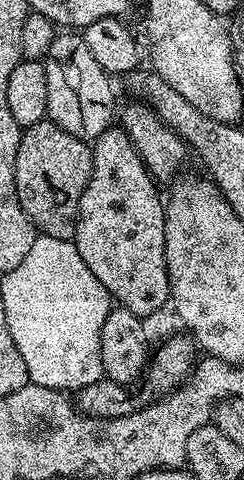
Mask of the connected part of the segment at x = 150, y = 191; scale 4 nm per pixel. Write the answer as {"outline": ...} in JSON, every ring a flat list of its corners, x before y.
{"outline":[[121,127,106,129,91,145,91,178,81,195,79,215,75,223,74,243,85,259,85,267,101,279,101,287,110,293,122,308,133,311,140,319,148,319,171,300,169,271,165,257,165,201,159,197,160,186,141,159,137,147]]}

